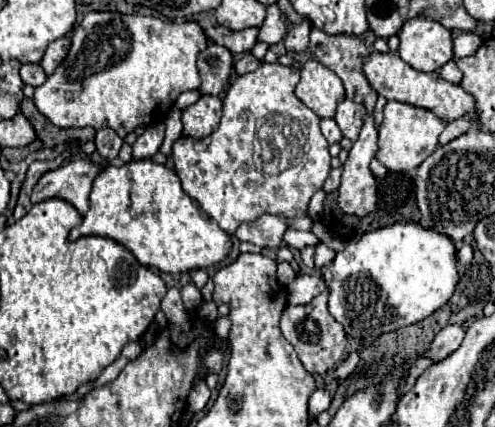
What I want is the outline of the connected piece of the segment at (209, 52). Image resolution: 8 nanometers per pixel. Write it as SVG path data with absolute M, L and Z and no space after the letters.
M208 43L198 55L198 69L202 77L200 95L220 95L232 73L232 53L226 47Z

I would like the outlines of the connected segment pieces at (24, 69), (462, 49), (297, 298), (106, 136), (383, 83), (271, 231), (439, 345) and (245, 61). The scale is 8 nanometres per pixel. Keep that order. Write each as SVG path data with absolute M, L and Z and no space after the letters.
M24 63L20 67L20 77L26 85L32 85L32 87L38 87L46 81L46 75L38 63Z
M462 31L454 37L454 59L472 55L478 47L478 37L472 31Z
M298 275L294 283L288 285L288 305L308 305L322 291L326 291L322 277Z
M100 129L98 133L96 133L96 151L104 157L104 159L108 159L108 161L112 161L114 157L118 157L118 151L120 151L120 147L122 147L122 139L112 131L112 129Z
M370 53L370 57L364 59L364 75L370 81L370 85L376 89L378 95L384 95L388 101L400 101L406 105L422 107L428 111L434 111L442 121L454 121L462 117L470 117L472 123L478 123L478 109L474 107L474 97L466 93L460 85L444 81L436 71L434 73L422 73L412 69L408 63L404 63L398 53Z
M260 215L250 223L242 223L236 229L240 242L253 243L261 248L276 249L282 243L282 235L288 229L286 217L280 215Z
M448 325L434 337L432 347L428 349L428 355L434 361L442 361L460 347L462 339L464 339L464 327L462 325Z
M244 53L236 63L234 63L234 71L236 75L244 75L244 73L250 73L250 71L256 71L260 65L260 61L256 61L252 57L252 53Z

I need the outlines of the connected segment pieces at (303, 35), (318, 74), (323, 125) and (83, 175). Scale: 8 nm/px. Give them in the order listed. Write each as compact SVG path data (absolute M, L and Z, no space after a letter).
M304 21L298 27L292 27L284 39L286 51L292 51L292 53L306 51L308 49L308 33L310 33L310 21Z
M310 59L302 67L296 97L318 117L332 117L338 103L344 101L344 85L334 71L324 67L320 61Z
M322 119L320 121L320 129L322 129L322 135L326 137L326 141L332 145L332 143L338 143L342 139L342 133L336 125L334 119Z
M88 159L70 161L64 167L44 173L34 185L30 199L32 203L42 203L46 199L62 199L74 205L80 215L84 215L90 205L88 195L98 171L100 167L96 167Z

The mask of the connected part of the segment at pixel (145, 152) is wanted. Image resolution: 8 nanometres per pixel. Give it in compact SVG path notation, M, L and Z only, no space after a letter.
M152 123L144 129L144 133L136 139L132 145L134 159L150 159L154 153L158 153L164 139L164 123Z

